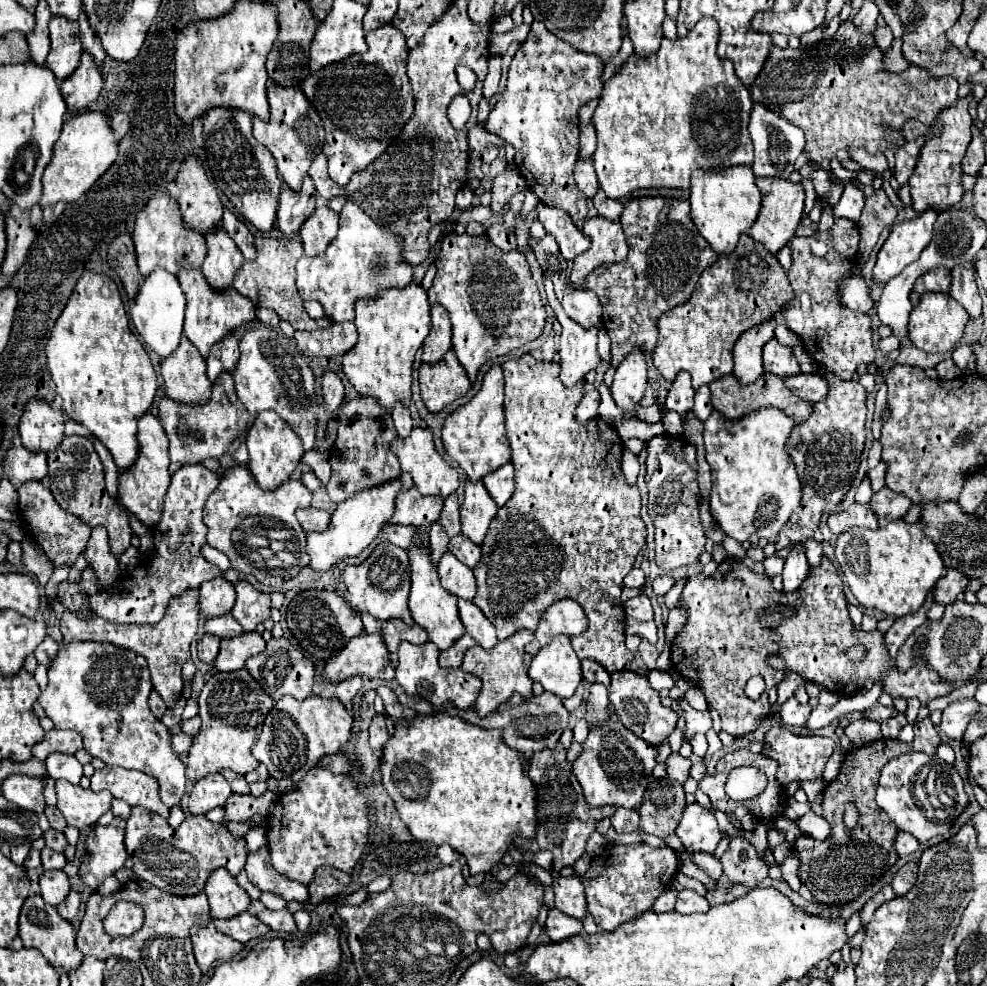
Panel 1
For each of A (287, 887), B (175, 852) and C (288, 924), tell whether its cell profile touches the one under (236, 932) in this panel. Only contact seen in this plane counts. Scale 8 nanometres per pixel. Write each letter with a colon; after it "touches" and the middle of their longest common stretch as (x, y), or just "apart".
A: apart
B: apart
C: touches (262, 922)

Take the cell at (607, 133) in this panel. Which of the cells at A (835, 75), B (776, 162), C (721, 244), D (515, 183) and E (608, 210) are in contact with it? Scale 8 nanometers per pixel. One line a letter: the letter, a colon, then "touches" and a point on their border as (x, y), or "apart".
A: touches (750, 96)
B: touches (750, 136)
C: touches (714, 170)
D: apart
E: touches (608, 196)

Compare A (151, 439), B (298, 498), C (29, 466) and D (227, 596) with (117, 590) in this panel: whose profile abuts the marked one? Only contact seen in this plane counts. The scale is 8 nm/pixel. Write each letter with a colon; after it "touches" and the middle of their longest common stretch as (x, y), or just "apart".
A: touches (163, 501)
B: touches (203, 509)
C: apart
D: touches (209, 579)

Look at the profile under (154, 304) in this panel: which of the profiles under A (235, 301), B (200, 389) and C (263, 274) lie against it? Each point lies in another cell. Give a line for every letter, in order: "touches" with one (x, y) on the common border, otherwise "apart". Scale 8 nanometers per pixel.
A: touches (185, 303)
B: touches (174, 352)
C: apart

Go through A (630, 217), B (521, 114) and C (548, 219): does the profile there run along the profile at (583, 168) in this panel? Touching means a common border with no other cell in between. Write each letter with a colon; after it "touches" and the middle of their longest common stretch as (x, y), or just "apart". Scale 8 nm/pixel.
A: apart
B: touches (576, 182)
C: apart

